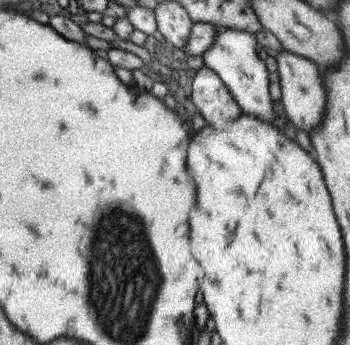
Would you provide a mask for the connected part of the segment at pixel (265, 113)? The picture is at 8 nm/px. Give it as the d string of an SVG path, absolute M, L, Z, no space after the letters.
M216 26L214 44L202 53L204 65L212 69L227 86L240 108L249 116L265 123L274 123L273 101L266 63L255 52L257 41L254 34L227 26Z

